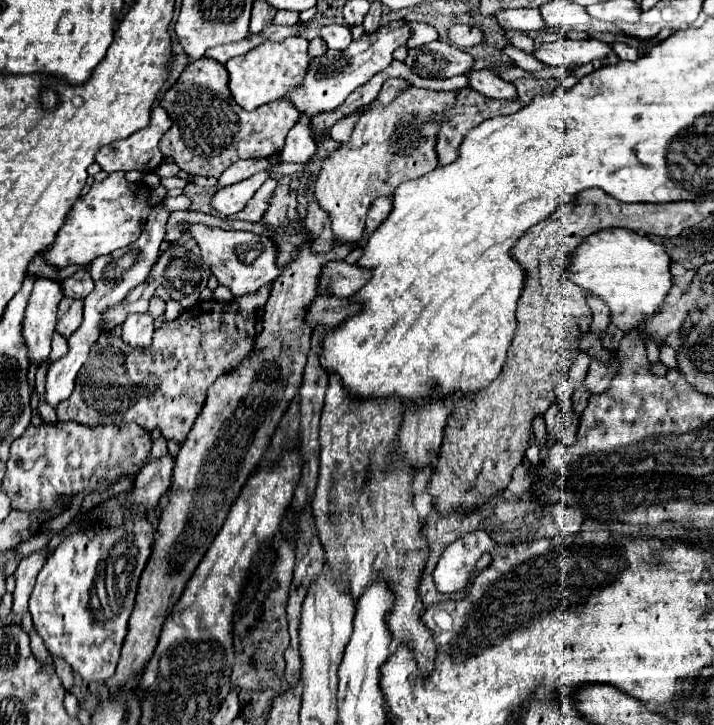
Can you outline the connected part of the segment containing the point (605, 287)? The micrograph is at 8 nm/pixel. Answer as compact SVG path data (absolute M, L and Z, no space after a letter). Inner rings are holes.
M607 228L589 234L571 254L569 254L569 278L581 286L589 296L601 298L611 312L611 322L623 330L631 332L639 322L655 314L669 288L671 274L665 248L651 242L647 236L639 236L629 228Z

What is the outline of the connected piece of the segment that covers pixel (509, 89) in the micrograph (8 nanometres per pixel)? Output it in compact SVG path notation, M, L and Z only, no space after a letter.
M471 70L467 76L469 76L469 86L487 98L495 98L495 100L515 100L517 98L515 86L511 82L501 80L491 70L479 70L479 72Z

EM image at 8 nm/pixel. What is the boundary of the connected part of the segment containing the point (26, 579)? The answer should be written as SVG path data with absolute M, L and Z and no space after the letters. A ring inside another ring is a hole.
M43 548L39 552L33 552L29 556L25 556L21 560L21 564L17 566L15 570L15 578L17 578L17 586L15 586L15 592L13 592L13 614L15 616L23 616L27 614L27 602L29 602L29 594L35 586L35 578L39 574L39 570L43 568L43 564L47 562L47 556L49 552Z

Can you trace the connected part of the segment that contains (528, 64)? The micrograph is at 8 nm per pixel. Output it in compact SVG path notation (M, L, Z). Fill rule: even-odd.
M511 44L505 46L505 54L511 56L511 58L515 60L515 64L517 64L519 68L523 68L523 70L541 70L541 68L545 68L545 66L541 66L539 62L535 62L535 60L531 58L531 54L525 54L523 50L519 50L519 48L511 46Z

